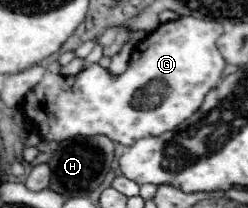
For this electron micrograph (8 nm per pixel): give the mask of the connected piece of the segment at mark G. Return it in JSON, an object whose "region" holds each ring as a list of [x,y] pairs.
{"region":[[[196,17],[162,23],[134,47],[126,73],[116,79],[96,63],[78,75],[64,77],[58,73],[60,65],[52,61],[44,79],[26,93],[18,111],[22,117],[26,113],[48,141],[104,133],[116,143],[134,145],[142,137],[162,135],[196,113],[206,93],[218,87],[226,65],[216,47],[216,39],[222,33],[224,29],[218,21]]]}

